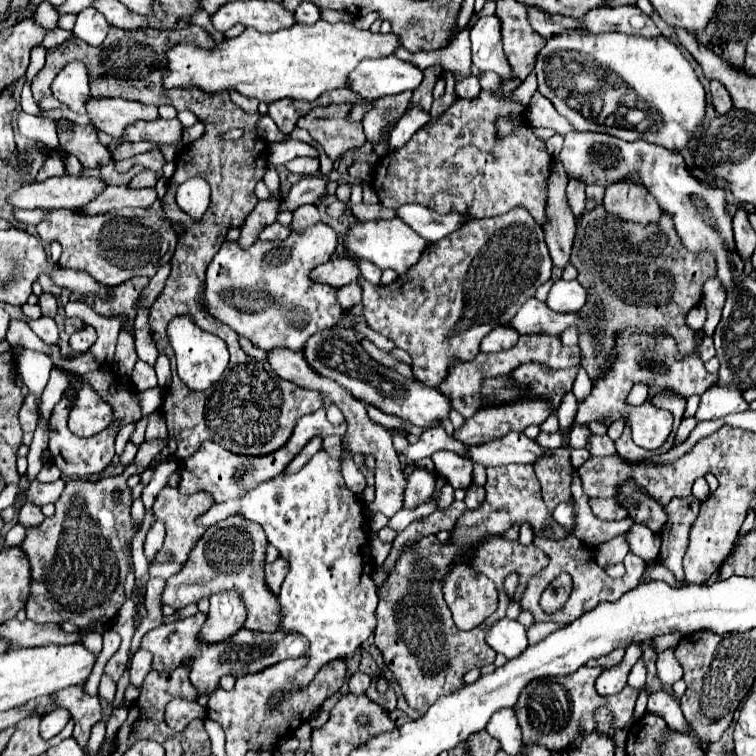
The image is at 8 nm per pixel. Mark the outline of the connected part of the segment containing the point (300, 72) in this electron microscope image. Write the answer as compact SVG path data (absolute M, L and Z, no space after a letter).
M318 20L312 26L294 24L274 34L246 28L238 38L226 38L222 44L216 44L214 50L174 46L168 52L170 72L164 78L164 86L198 86L204 92L234 88L244 96L258 98L268 104L282 98L312 102L322 92L350 86L350 72L362 60L392 56L398 48L402 48L400 36L394 36L392 32L374 34L370 30L358 30L350 22L330 24L326 20Z

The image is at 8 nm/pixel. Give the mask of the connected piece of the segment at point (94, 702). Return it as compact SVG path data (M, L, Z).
M78 686L78 688L66 688L62 692L56 692L52 700L58 700L58 708L70 710L72 720L76 724L74 738L84 748L92 726L102 720L102 706L100 706L98 696L86 696L82 692L82 686Z

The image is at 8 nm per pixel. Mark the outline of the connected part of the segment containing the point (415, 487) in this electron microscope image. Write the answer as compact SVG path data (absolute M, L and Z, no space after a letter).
M414 470L408 478L406 490L404 490L404 510L418 508L420 504L428 502L430 496L434 494L434 474L428 470Z

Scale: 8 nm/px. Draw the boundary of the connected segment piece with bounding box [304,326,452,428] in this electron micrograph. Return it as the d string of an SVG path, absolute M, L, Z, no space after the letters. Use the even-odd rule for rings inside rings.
M336 326L336 328L330 328L330 332L314 334L306 344L304 356L318 374L338 382L348 392L352 392L358 400L374 404L376 408L380 408L386 414L400 416L414 426L422 426L422 428L436 426L444 418L448 418L452 410L450 398L444 396L438 388L424 386L418 380L410 382L404 376L400 376L398 372L382 368L380 364L370 360L370 356L366 356L366 352L362 350L360 340L352 328Z

